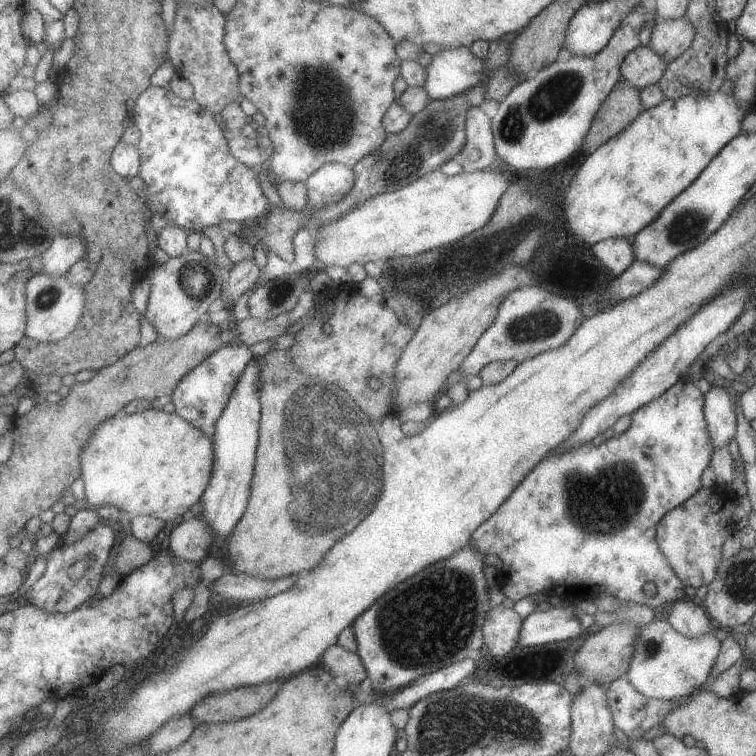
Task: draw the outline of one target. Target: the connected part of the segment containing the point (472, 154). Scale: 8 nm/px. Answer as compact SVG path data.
M473 106L467 114L467 144L462 154L466 157L463 170L467 172L489 169L497 159L493 132L493 113L487 106Z

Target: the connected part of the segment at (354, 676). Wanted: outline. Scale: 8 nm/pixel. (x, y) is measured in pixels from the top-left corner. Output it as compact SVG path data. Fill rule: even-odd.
M335 644L323 654L320 664L344 684L361 684L368 676L367 667L357 652Z

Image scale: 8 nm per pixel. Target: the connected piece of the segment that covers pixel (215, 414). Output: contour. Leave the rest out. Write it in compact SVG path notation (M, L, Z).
M245 343L223 346L216 353L211 354L207 360L201 362L196 369L186 374L170 399L174 403L175 412L187 422L192 422L193 426L197 426L199 430L204 430L213 442L217 436L215 434L217 420L223 416L231 400L231 394L237 388L241 376L245 374L249 362L254 358L248 347Z

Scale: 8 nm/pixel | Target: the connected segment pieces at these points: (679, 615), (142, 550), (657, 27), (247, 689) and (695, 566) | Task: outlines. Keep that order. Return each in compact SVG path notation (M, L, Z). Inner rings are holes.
M688 598L674 601L667 612L666 621L676 632L682 636L692 638L704 633L711 633L715 624L703 612L703 608L693 604Z
M133 534L126 537L117 550L115 570L122 578L133 574L137 568L149 564L155 558L153 548L146 542L137 540Z
M684 16L673 20L654 19L648 47L663 60L671 62L677 58L693 40L693 26Z
M279 678L275 682L243 686L229 692L211 694L192 708L193 716L197 718L199 725L229 723L249 718L269 706L271 700L280 693L285 681Z
M728 486L699 488L685 503L668 511L656 525L655 541L668 568L685 586L709 585L722 560L724 539L735 531L731 514L735 497Z

